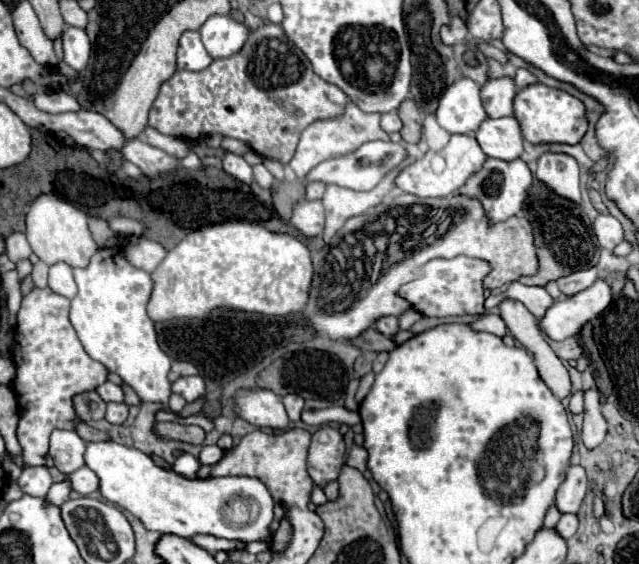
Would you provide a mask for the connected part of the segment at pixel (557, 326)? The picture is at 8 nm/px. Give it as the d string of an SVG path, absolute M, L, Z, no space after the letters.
M597 280L593 286L555 300L543 318L537 320L539 330L559 342L569 336L577 336L581 326L593 318L597 318L611 304L611 288L605 280Z

